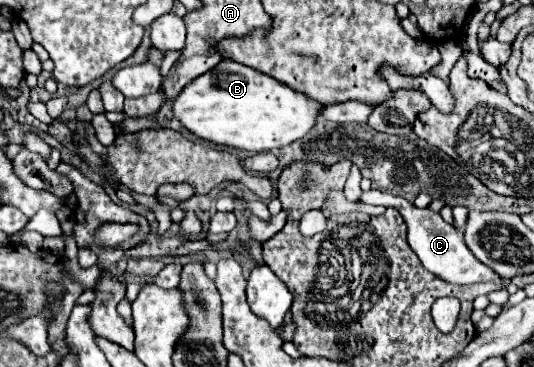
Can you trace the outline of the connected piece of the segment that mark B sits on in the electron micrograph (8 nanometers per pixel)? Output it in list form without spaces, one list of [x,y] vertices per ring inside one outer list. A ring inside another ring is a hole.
[[[222,60],[214,70],[196,78],[174,98],[174,116],[196,136],[210,140],[214,144],[240,148],[248,152],[268,152],[292,144],[294,140],[306,136],[306,132],[316,124],[316,118],[324,106],[304,92],[296,92],[286,84],[280,84],[276,78],[248,68],[244,64]]]

